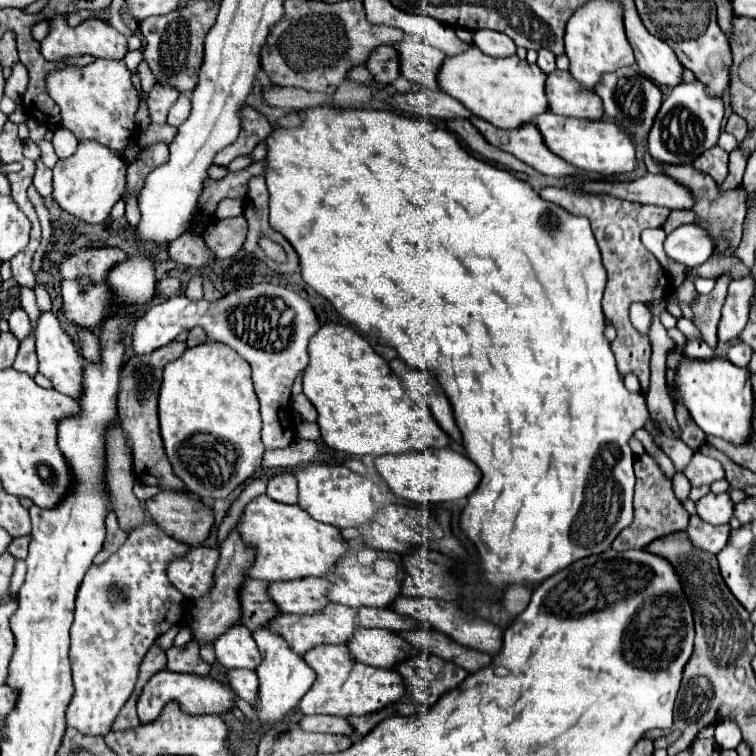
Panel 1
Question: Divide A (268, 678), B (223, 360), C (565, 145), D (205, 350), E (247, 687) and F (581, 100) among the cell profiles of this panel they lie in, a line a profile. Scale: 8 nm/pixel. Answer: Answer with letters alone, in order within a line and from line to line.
A
B D
C
E
F

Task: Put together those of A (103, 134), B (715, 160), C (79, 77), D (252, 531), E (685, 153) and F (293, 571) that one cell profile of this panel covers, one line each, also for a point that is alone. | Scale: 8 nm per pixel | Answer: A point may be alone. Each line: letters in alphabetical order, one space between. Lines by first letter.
A C
B
D F
E

